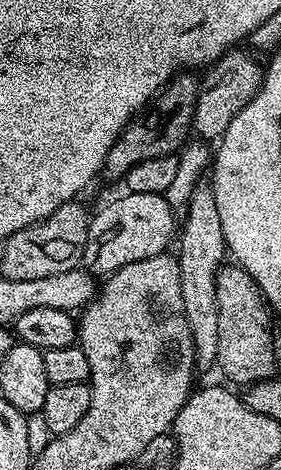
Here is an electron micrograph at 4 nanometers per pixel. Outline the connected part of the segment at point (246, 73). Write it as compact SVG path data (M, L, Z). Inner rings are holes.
M235 48L220 55L203 74L206 75L201 75L200 78L193 133L202 140L218 140L228 124L232 124L239 112L258 95L258 87L262 85L264 77L264 66L252 55L245 54L242 48Z

